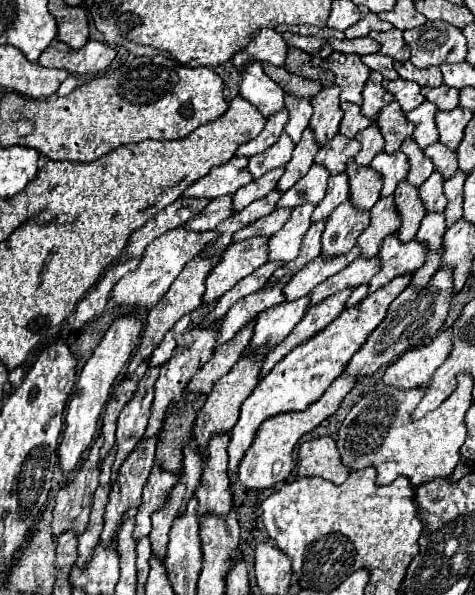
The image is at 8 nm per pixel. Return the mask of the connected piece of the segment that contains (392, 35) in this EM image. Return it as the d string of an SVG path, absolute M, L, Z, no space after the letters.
M391 29L387 33L371 31L369 37L381 45L381 53L385 53L397 61L409 61L409 47L403 41L403 33L399 29Z

